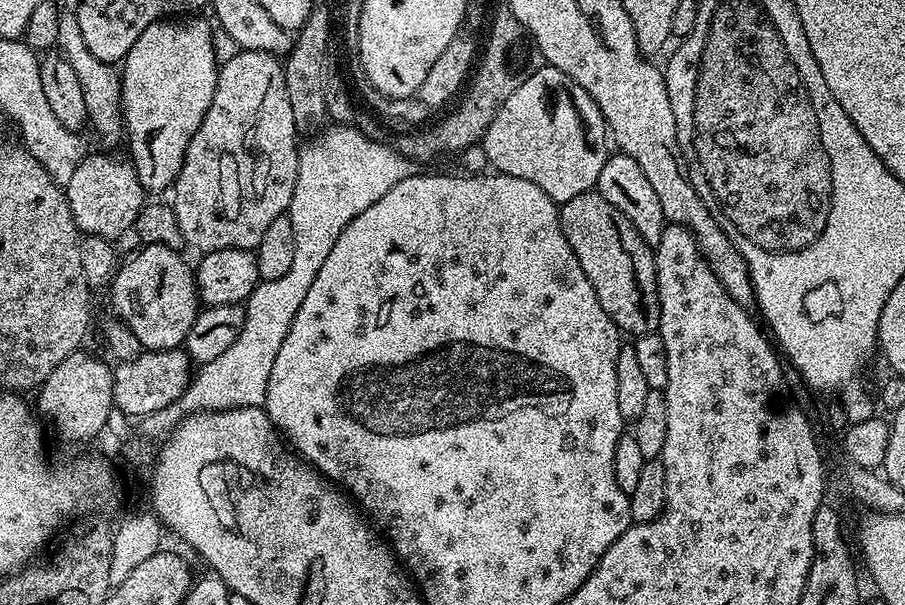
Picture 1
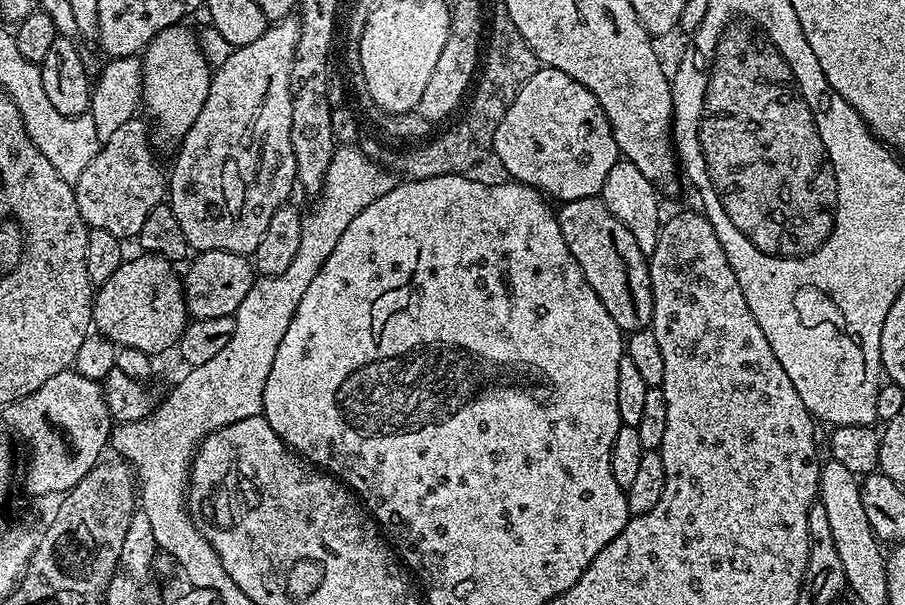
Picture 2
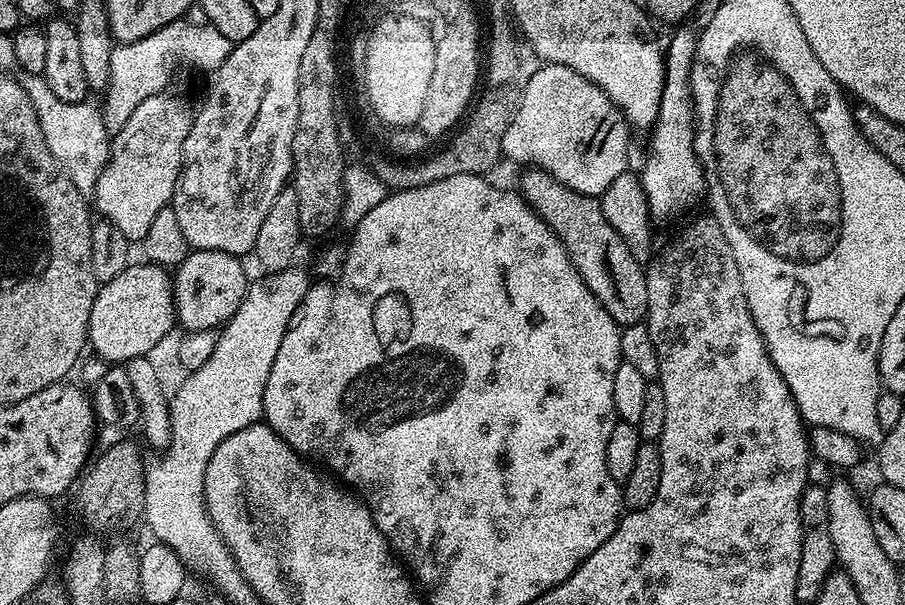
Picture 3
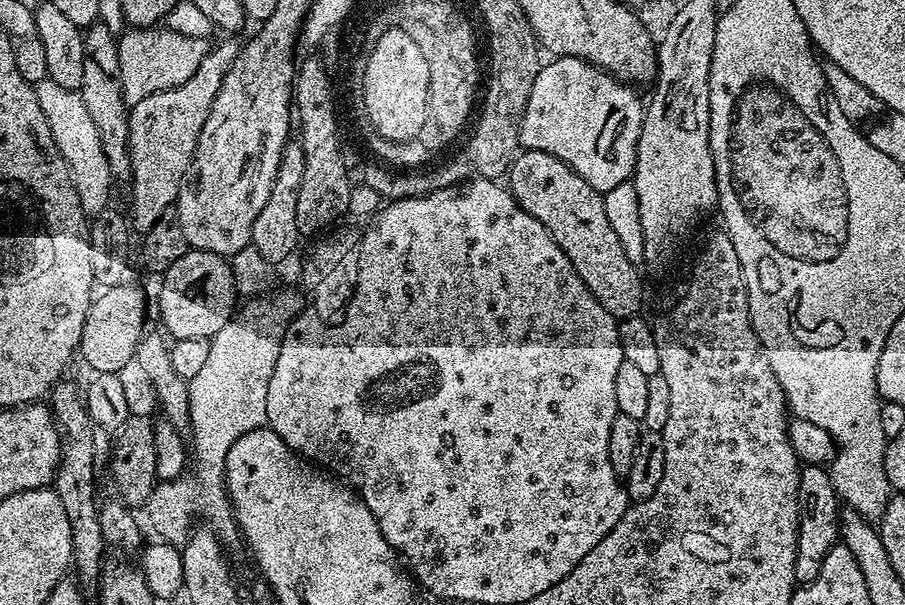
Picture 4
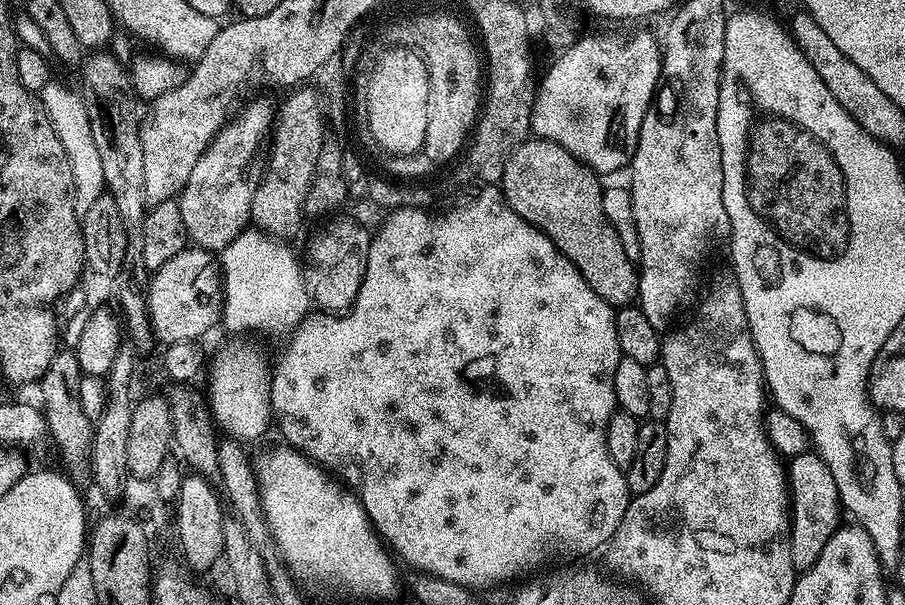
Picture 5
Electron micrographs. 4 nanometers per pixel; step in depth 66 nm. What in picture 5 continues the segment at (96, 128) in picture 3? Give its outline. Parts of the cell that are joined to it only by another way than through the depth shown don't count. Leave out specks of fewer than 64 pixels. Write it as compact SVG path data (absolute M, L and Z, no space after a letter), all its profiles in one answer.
M51 80L47 86L43 88L40 93L41 105L47 111L48 117L51 118L52 124L55 126L55 134L58 135L58 140L62 142L63 149L66 150L67 161L70 162L71 174L75 180L75 210L81 218L87 214L90 207L101 196L105 195L106 184L104 180L104 171L101 163L101 157L97 151L92 127L90 125L90 118L88 110L82 96L74 89L70 90L68 87L58 83L58 80Z

